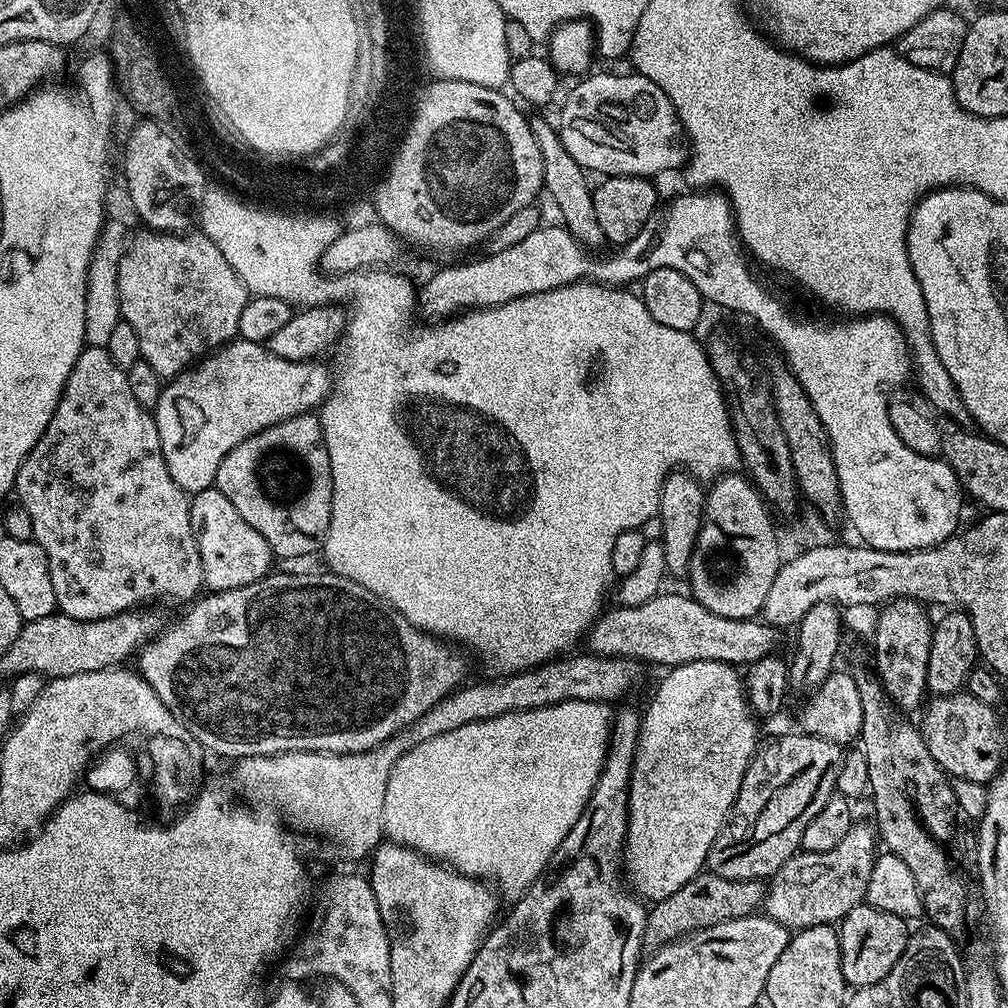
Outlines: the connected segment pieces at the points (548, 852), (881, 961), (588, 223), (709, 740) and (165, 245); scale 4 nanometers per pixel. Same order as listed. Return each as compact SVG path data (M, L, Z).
M604 702L551 704L529 712L511 712L482 722L470 722L458 730L450 730L450 734L438 734L438 738L430 738L414 746L409 752L402 754L402 758L398 758L398 762L388 775L383 835L391 843L415 848L417 852L422 852L441 864L447 864L449 868L455 868L464 876L491 882L498 889L499 895L503 899L505 896L508 902L519 900L532 883L545 875L546 869L552 864L552 856L558 850L558 846L562 846L562 838L570 834L574 822L578 822L582 810L588 804L590 794L604 768L604 759L608 753L608 737L612 735L613 713L610 708L608 712L608 708L609 705Z
M868 903L854 906L850 914L838 921L840 934L840 953L842 954L842 974L853 989L865 988L874 982L882 982L890 970L902 958L910 935L909 921L898 914L886 914Z
M532 116L528 121L530 130L538 142L538 150L542 154L542 170L544 171L543 191L548 192L550 199L556 203L556 208L560 211L563 227L568 233L583 244L589 250L605 247L606 241L602 234L602 226L598 226L598 218L594 218L594 202L592 201L593 185L588 184L589 177L586 170L566 151L566 146L562 146L562 138L557 125L548 120L543 120L540 116Z
M703 660L702 662L675 665L669 672L672 673L657 686L656 693L653 694L652 701L648 704L648 709L643 709L640 717L640 733L636 739L634 766L628 787L628 832L624 835L622 868L626 873L626 880L631 891L637 897L648 902L670 898L670 894L674 894L674 890L686 886L686 882L690 882L705 871L710 846L714 846L714 838L718 838L718 834L724 829L724 823L728 820L728 815L732 813L732 803L738 798L742 778L746 774L753 756L758 751L758 743L756 744L756 723L758 720L752 707L748 704L748 693L744 690L741 673L733 665Z
M140 230L129 239L118 264L117 292L123 323L134 326L140 343L140 359L150 364L156 375L171 378L204 359L218 348L237 339L238 318L250 298L247 286L226 262L222 250L203 234L173 234Z

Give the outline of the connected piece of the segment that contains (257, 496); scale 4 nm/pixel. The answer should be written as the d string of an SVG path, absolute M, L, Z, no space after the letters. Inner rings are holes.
M315 415L292 416L234 446L218 466L215 487L266 538L273 557L296 560L323 549L332 517L332 475L324 427Z

